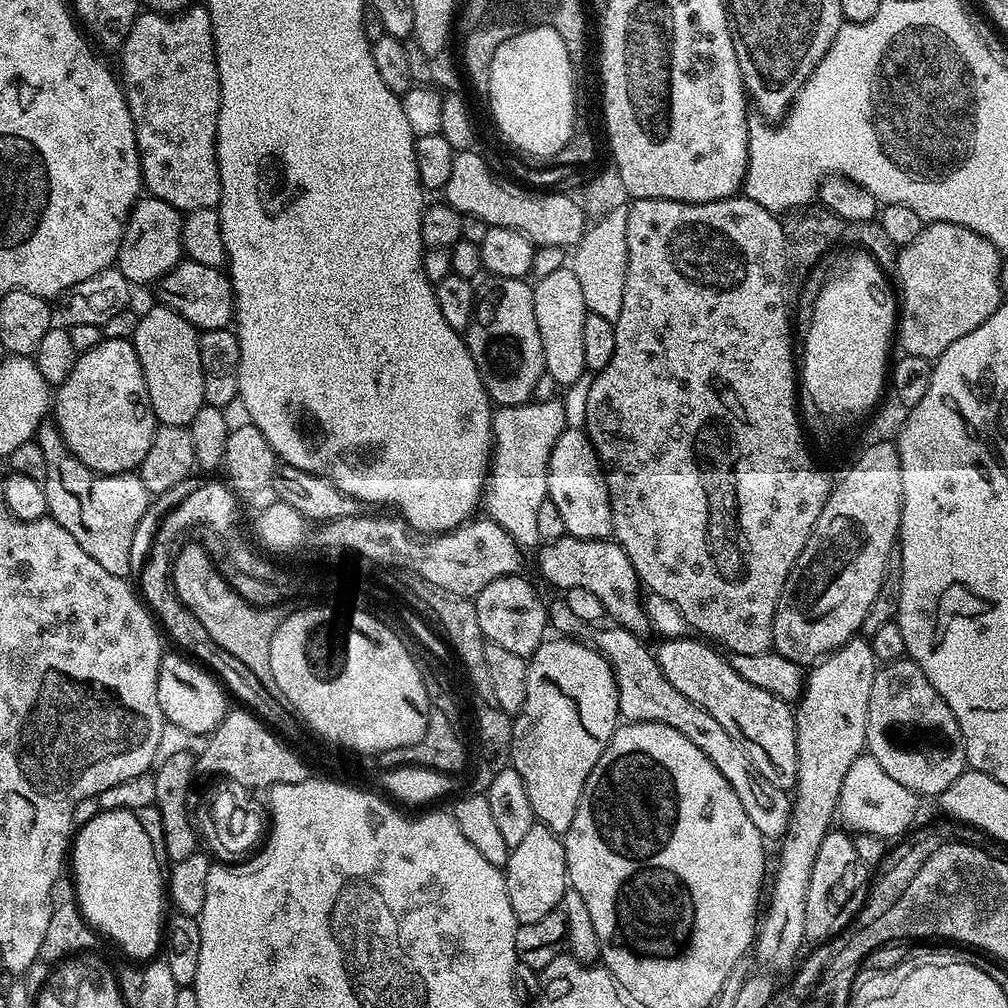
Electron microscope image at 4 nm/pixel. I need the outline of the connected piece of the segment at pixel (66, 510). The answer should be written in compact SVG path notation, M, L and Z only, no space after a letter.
M44 422L34 437L36 444L42 446L46 457L46 479L42 481L44 497L48 503L47 515L58 523L98 562L109 574L131 577L132 547L136 544L136 531L148 512L150 493L135 472L115 472L107 476L86 467L66 445L55 423Z

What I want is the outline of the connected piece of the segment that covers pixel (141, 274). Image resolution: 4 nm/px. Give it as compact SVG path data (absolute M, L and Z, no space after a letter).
M149 195L136 201L124 227L115 262L115 267L120 269L120 273L125 276L129 284L155 285L174 265L180 263L184 250L183 225L184 216L174 206L170 206L170 202Z

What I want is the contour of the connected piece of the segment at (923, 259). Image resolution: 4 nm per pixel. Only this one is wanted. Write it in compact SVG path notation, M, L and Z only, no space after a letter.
M925 223L922 234L914 242L903 245L898 251L898 262L894 273L898 285L898 344L910 356L921 356L930 361L954 346L958 338L978 330L994 310L1002 303L1000 290L1000 265L1002 254L982 234L961 224Z

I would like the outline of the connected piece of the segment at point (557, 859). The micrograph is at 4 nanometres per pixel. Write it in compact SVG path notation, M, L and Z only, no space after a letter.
M534 822L530 830L526 830L522 842L510 849L508 862L502 871L510 910L514 910L517 925L538 922L538 918L546 918L546 914L557 911L563 902L564 892L570 887L564 841L539 822Z

